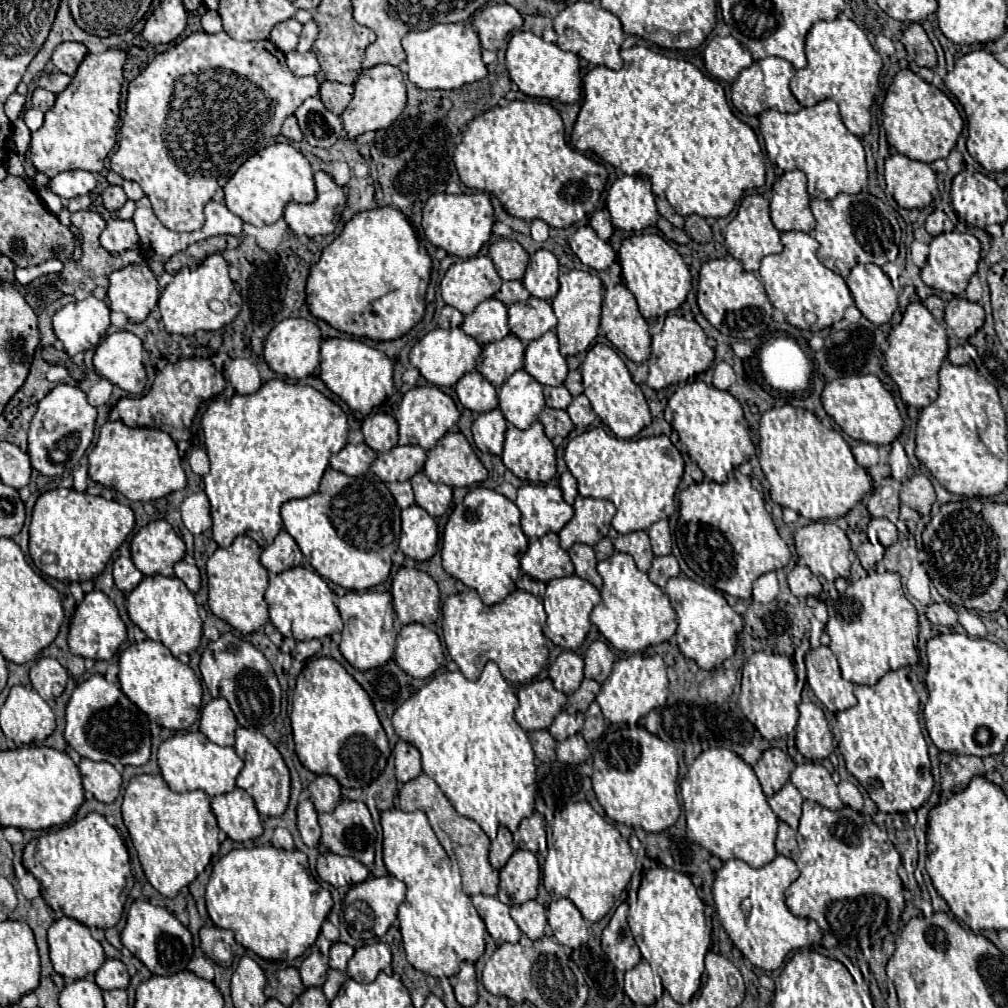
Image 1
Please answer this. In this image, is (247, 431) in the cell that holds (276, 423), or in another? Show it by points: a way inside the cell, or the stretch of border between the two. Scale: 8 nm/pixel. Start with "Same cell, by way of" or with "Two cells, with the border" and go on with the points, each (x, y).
Same cell, by way of (265, 428)

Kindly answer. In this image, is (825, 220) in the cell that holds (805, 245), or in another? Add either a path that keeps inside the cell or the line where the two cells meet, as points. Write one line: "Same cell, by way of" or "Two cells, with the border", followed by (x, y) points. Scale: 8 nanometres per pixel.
Two cells, with the border (811, 234), (819, 243), (817, 256), (820, 263), (834, 271), (834, 273), (838, 273), (840, 277), (845, 278)

